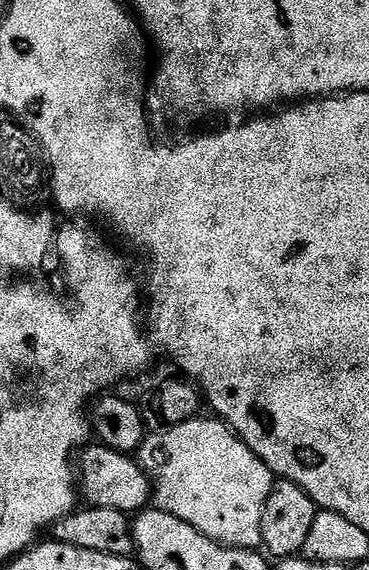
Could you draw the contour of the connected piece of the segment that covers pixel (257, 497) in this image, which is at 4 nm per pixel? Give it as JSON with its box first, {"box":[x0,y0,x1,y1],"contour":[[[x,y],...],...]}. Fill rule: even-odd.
{"box":[135,417,275,551],"contour":[[[198,417],[196,419],[188,419],[182,423],[174,423],[166,426],[165,431],[157,431],[146,434],[144,441],[141,443],[141,448],[135,452],[135,458],[141,464],[146,473],[149,475],[149,482],[153,484],[152,502],[155,504],[156,510],[166,511],[175,517],[179,517],[179,521],[187,521],[187,525],[191,525],[199,533],[203,533],[203,537],[207,537],[216,543],[222,543],[225,547],[238,547],[239,549],[247,549],[252,551],[262,546],[261,530],[263,529],[263,509],[267,505],[267,497],[271,497],[271,489],[275,482],[275,476],[272,469],[267,466],[260,457],[246,443],[239,438],[233,431],[232,427],[228,427],[225,422],[216,418]]]}

